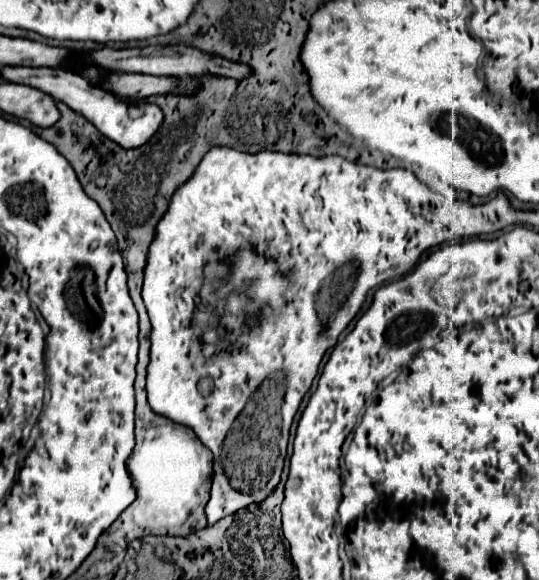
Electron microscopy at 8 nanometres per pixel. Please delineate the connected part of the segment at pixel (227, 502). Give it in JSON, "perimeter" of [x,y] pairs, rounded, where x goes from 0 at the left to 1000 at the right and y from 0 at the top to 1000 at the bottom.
{"perimeter":[[[397,795],[397,833],[393,833],[393,853],[382,871],[382,888],[386,888],[386,905],[401,902],[404,895],[438,884],[442,878],[464,871],[464,867],[482,867],[501,853],[519,826],[519,816],[505,822],[505,836],[497,843],[482,843],[482,850],[438,850],[430,836],[423,836],[423,822],[416,822],[416,809],[408,809],[408,795]]]}

